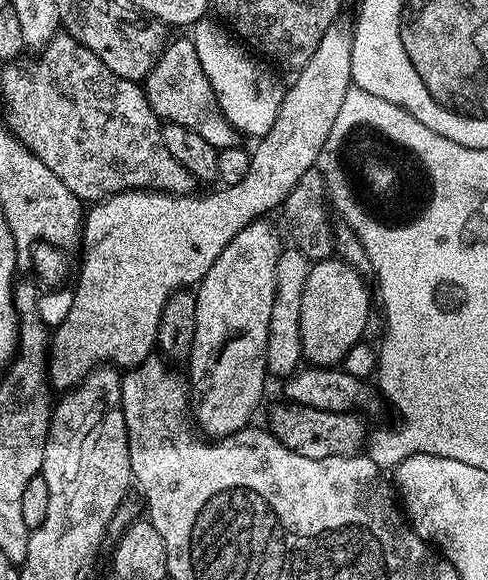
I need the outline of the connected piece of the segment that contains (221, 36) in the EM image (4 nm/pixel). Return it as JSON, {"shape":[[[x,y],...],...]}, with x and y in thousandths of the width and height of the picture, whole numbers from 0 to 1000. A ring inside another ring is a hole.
{"shape":[[[424,28],[398,40],[393,64],[418,128],[426,131],[441,162],[447,164],[447,184],[453,186],[455,198],[480,216],[482,224],[498,233],[514,231],[514,240],[527,241],[547,231],[574,193],[580,143],[570,143],[527,107],[531,102],[502,78],[482,71],[467,57],[465,47],[449,41],[436,29]]]}

